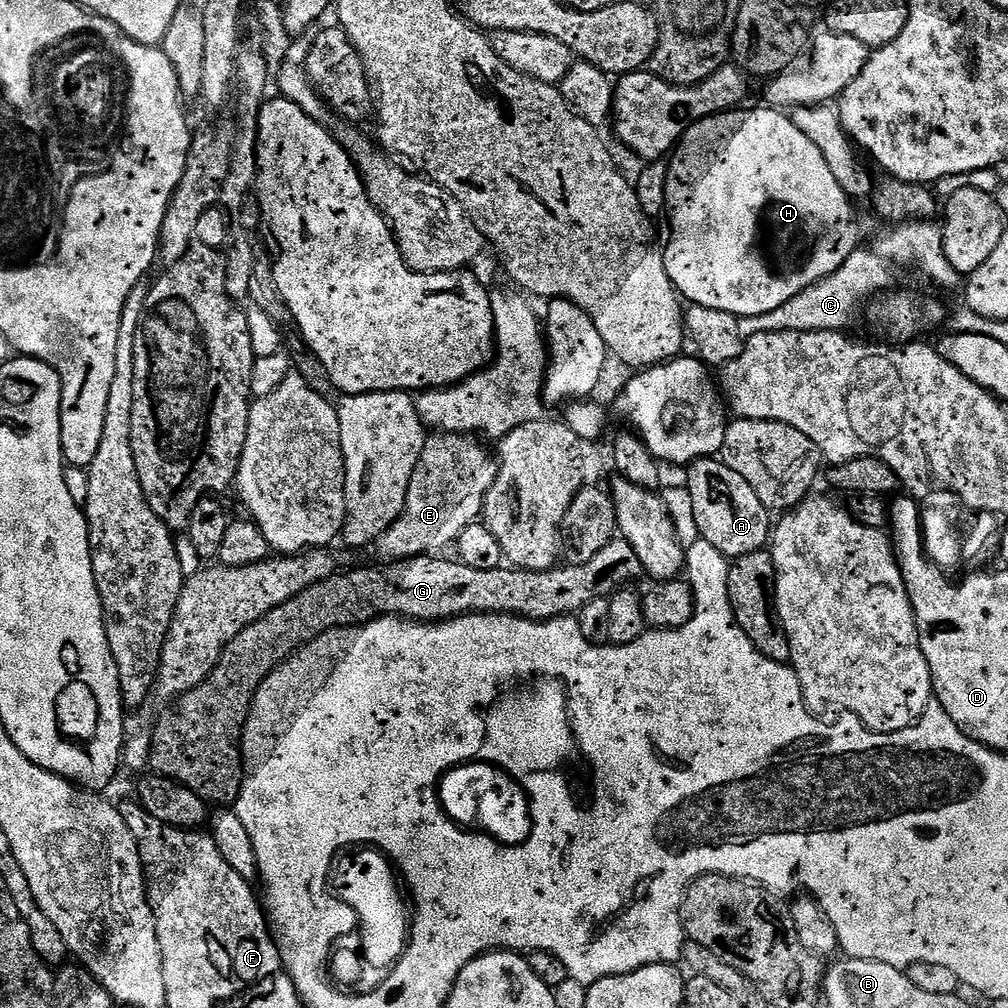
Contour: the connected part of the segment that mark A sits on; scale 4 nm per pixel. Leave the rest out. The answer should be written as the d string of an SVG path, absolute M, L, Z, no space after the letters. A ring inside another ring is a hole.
M705 458L695 461L687 472L686 487L694 502L694 518L702 539L710 546L718 546L724 556L735 558L761 551L769 543L774 528L774 520L768 517L770 510L738 470L730 470L723 459Z

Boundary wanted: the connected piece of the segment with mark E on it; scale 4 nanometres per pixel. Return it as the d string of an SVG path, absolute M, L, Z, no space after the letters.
M441 431L425 439L422 458L410 478L404 509L374 544L385 561L439 553L439 548L455 545L466 528L481 519L484 499L496 481L498 460L476 440L479 439L472 434Z

